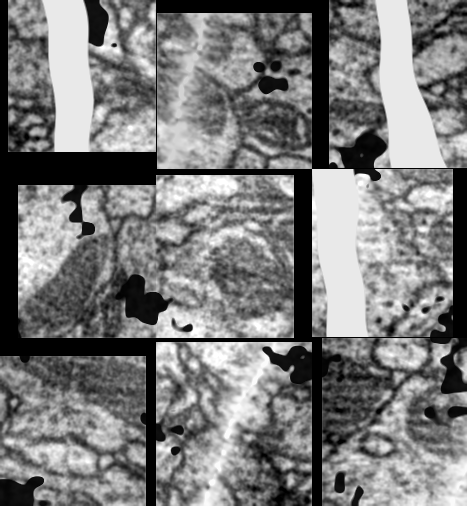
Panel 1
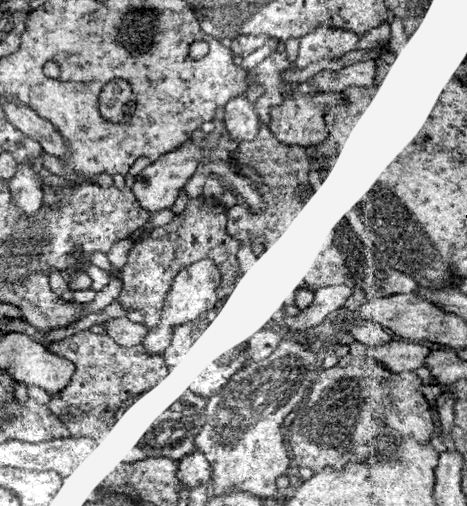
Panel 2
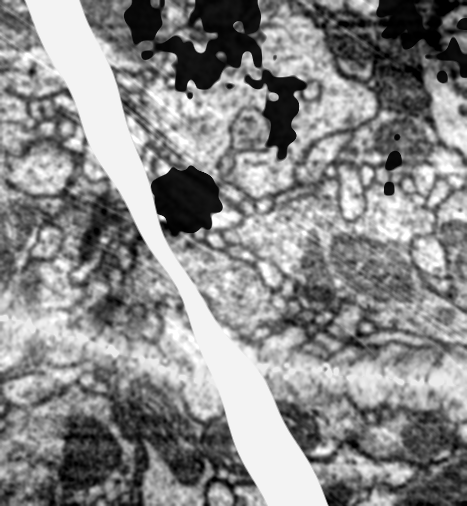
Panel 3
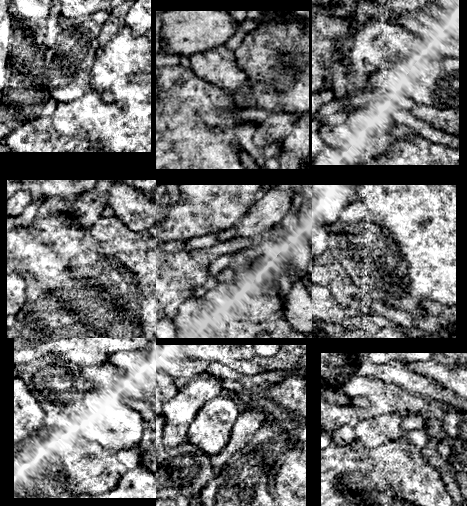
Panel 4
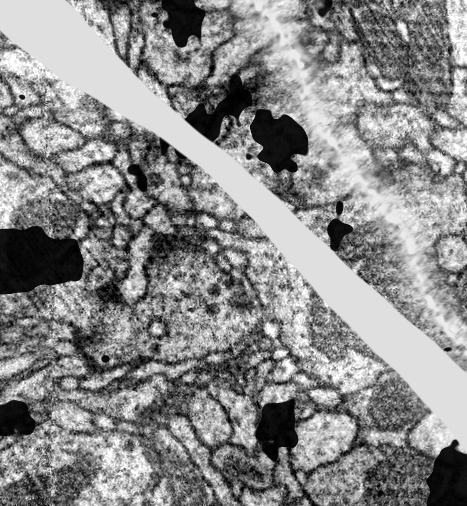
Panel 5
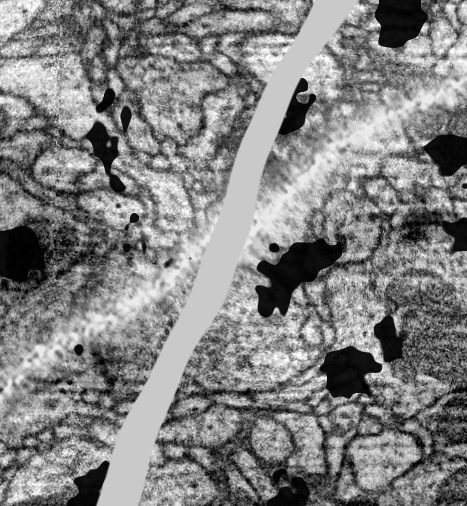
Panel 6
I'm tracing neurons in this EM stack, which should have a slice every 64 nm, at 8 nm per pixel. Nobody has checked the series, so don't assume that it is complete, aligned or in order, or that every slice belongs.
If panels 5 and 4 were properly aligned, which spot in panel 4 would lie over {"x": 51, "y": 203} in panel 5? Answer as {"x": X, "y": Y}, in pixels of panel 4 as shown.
{"x": 363, "y": 220}

